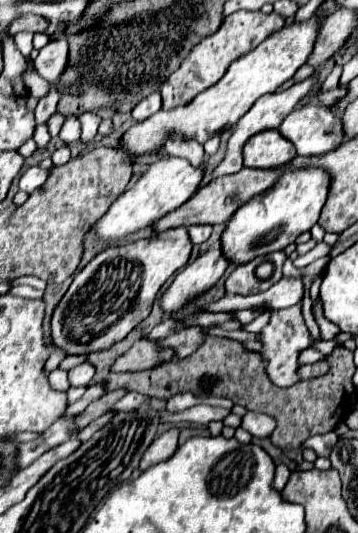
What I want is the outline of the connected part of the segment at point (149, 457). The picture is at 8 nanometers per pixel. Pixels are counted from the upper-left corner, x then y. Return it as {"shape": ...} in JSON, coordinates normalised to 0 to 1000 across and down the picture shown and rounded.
{"shape":[[[469,805],[464,812],[441,816],[430,824],[430,831],[408,842],[397,865],[391,865],[391,880],[408,884],[413,876],[464,865],[469,857],[486,854],[486,846],[497,842],[497,805]]]}

